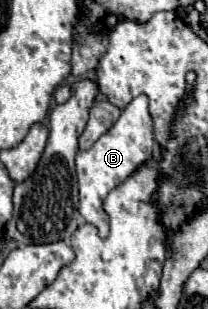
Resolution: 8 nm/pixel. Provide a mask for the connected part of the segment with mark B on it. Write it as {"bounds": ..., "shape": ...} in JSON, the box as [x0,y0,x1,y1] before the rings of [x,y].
{"bounds":[76,95,156,235],"shape":[[[138,95],[132,99],[120,113],[118,121],[108,133],[104,133],[90,149],[78,151],[76,171],[78,171],[78,189],[80,189],[80,215],[98,227],[100,235],[108,235],[108,217],[102,209],[104,197],[118,187],[130,173],[134,173],[142,163],[150,161],[156,149],[154,139],[154,121],[148,113],[148,99]]]}

